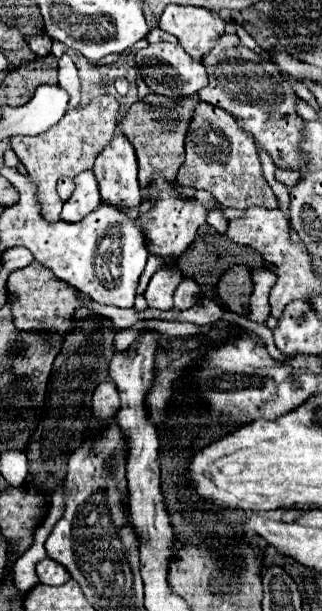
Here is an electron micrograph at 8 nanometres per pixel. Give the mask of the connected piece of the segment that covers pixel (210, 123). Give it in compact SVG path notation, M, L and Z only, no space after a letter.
M198 100L184 146L186 146L186 162L176 176L176 180L182 186L208 190L216 196L216 200L222 206L232 206L240 210L246 210L250 206L278 208L272 188L268 186L268 182L264 182L256 144L244 130L240 130L238 122L222 108L214 108L212 104Z

